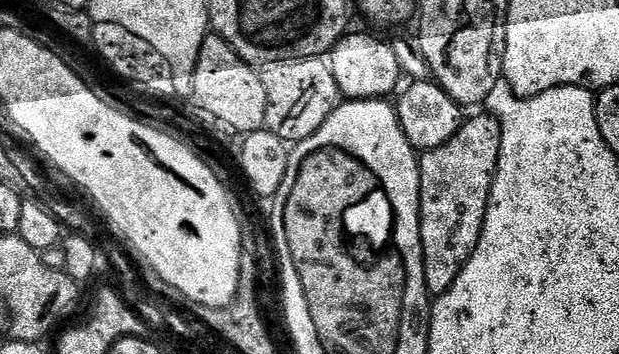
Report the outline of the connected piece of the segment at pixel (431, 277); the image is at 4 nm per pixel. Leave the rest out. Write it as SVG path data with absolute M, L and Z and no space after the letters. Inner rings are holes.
M484 116L468 118L449 141L424 150L419 157L421 255L425 259L425 287L433 295L449 290L481 234L499 140L494 118Z

